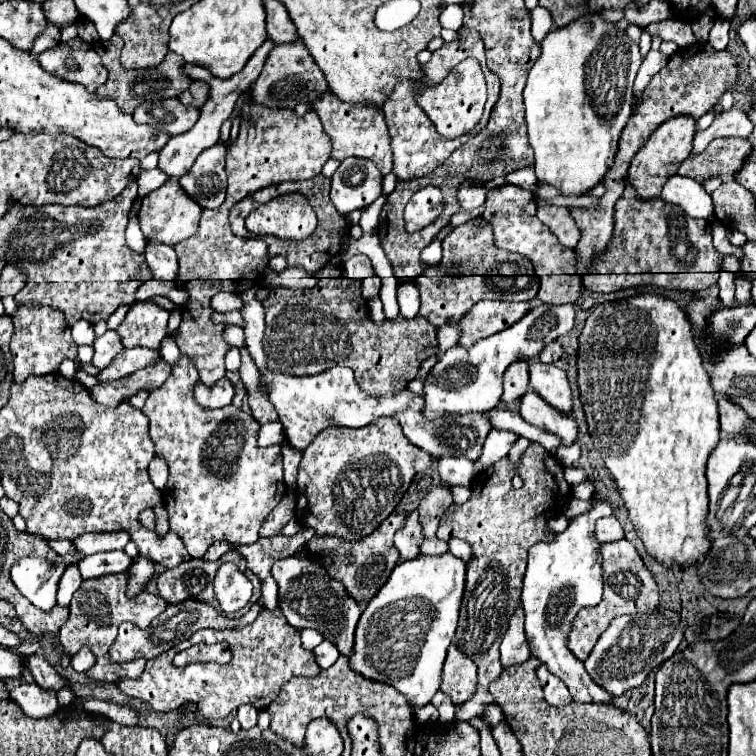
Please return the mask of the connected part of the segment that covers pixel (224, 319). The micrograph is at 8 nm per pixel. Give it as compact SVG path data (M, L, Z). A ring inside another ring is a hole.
M233 311L228 313L218 313L214 314L214 322L222 322L222 324L233 324L240 327L244 327L243 318L239 311Z

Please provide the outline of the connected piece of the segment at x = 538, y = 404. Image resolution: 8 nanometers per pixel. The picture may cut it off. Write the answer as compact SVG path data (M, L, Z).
M528 390L520 398L520 414L532 426L538 426L546 432L560 436L564 446L570 446L576 442L578 428L574 418L570 414L560 414L556 408L548 406L548 402L544 402L544 398L540 398L534 390Z

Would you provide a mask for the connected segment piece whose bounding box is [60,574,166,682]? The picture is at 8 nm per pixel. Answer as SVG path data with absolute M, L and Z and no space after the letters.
M108 574L94 580L82 580L82 586L74 592L72 604L70 604L70 618L60 628L60 642L66 652L76 654L84 644L88 644L96 654L96 664L86 674L92 680L100 682L116 682L120 678L138 678L144 670L146 660L132 660L132 662L112 662L108 658L108 650L116 640L118 626L122 622L132 622L138 628L148 628L152 620L166 610L166 602L160 596L154 596L150 592L142 592L134 600L126 598L126 574Z

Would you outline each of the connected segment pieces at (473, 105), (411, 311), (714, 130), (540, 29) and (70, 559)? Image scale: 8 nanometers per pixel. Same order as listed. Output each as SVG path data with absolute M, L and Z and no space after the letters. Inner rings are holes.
M468 58L466 62L456 66L456 70L452 70L452 74L442 84L426 86L426 90L422 86L418 102L444 138L455 139L469 133L482 118L482 110L486 104L486 80L480 64Z
M404 282L398 286L398 306L400 306L400 314L404 318L414 318L418 314L418 306L420 306L420 296L414 284Z
M734 104L730 110L724 110L720 116L716 116L710 128L706 128L694 136L692 154L704 152L706 146L716 138L724 138L724 136L748 138L750 132L752 132L752 122L748 120L746 110L742 106Z
M536 6L534 10L530 10L530 18L532 18L532 38L536 42L542 42L544 34L548 34L548 30L552 30L554 22L552 22L552 16L548 10L544 10L542 6Z
M58 554L56 562L48 562L46 558L24 556L20 558L12 570L12 584L28 598L38 610L52 610L56 606L58 582L68 566L74 566L82 560L78 554Z

